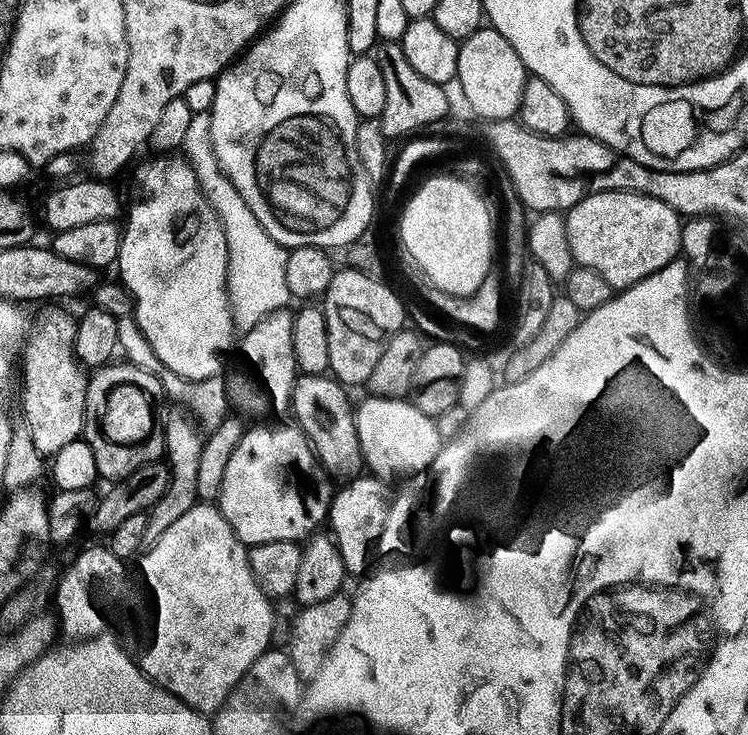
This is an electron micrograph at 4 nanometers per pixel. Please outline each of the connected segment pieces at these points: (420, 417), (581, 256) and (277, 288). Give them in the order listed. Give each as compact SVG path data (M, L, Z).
M369 395L355 405L358 442L364 455L364 463L371 475L381 480L391 481L391 476L411 478L417 472L423 472L434 462L440 453L442 435L436 429L437 421L422 414L407 399L384 400L381 396Z
M625 190L623 192L594 192L579 200L566 212L566 234L570 242L572 259L579 267L600 272L614 290L623 290L642 282L650 274L662 270L680 252L681 213L674 211L659 196Z
M193 112L190 118L190 126L186 129L186 138L182 149L183 159L187 160L188 165L194 170L196 181L200 187L200 195L204 197L207 207L212 208L215 219L222 229L222 239L228 247L228 305L232 307L232 323L241 333L250 331L258 322L265 318L287 309L288 300L293 299L293 294L288 288L286 282L286 262L288 261L288 252L281 244L274 242L262 230L262 226L246 206L242 194L230 182L230 178L222 170L218 162L218 154L214 154L214 142L210 138L210 115L207 112Z

